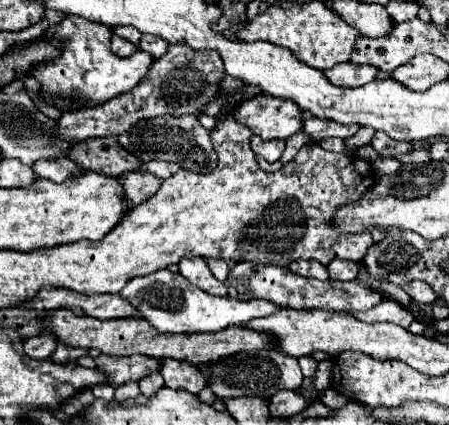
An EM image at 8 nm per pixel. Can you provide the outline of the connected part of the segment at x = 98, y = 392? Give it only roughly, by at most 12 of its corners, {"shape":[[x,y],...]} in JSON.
{"shape":[[112,384],[96,385],[92,388],[95,398],[110,402],[115,394]]}

